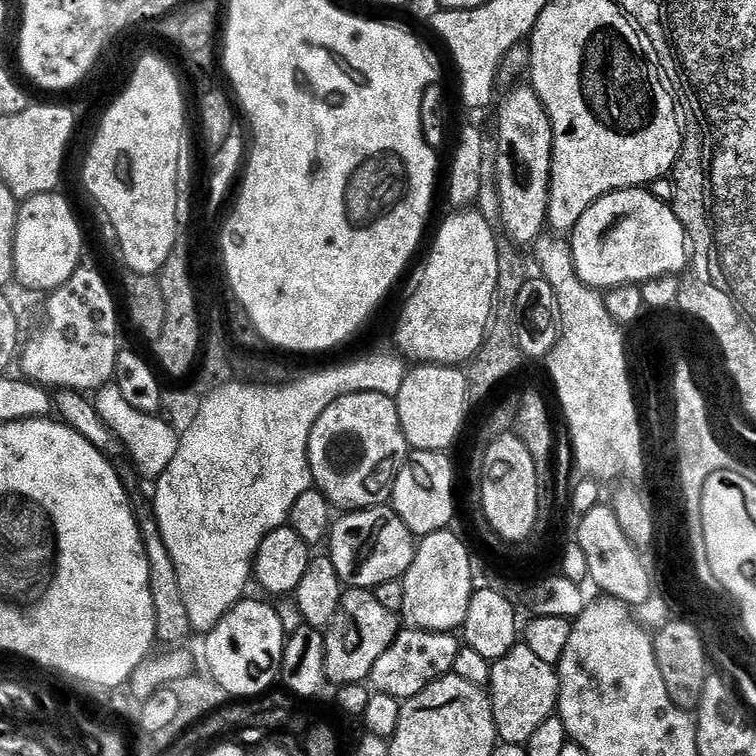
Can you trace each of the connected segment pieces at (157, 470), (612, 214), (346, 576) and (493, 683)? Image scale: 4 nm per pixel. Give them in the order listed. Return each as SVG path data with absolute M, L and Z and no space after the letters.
M115 382L106 385L105 388L95 393L94 403L102 422L106 422L106 426L114 433L115 439L119 440L123 449L126 452L128 450L129 454L132 455L137 470L149 478L161 476L166 470L166 466L170 466L174 454L178 454L180 432L171 423L168 425L166 421L160 420L159 415L134 410L122 398L122 393Z
M621 188L598 198L578 218L578 226L570 233L572 257L578 278L597 290L611 290L628 285L642 285L663 276L680 276L690 264L690 241L687 230L675 216L671 203L659 201L649 190Z
M377 506L352 510L341 516L344 517L333 523L326 541L327 555L334 562L334 570L338 570L341 585L374 590L382 582L403 578L406 570L410 570L410 562L414 562L418 540L394 509Z
M518 642L510 651L497 660L491 661L492 673L487 682L492 697L492 709L494 710L494 726L500 744L527 745L528 739L534 735L534 730L542 726L551 716L557 715L560 707L560 673L555 667L542 658L537 658L530 646Z

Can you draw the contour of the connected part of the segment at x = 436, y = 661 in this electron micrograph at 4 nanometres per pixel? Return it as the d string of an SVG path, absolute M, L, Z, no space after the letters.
M405 627L396 635L394 642L390 642L386 654L374 662L370 677L371 691L390 694L390 698L401 702L414 698L414 694L422 694L426 686L451 673L460 647L461 641L453 633Z

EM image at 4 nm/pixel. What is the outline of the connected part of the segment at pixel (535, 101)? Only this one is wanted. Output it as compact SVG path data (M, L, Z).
M524 86L524 88L516 88L513 90L512 93L509 94L508 97L505 98L504 101L501 102L500 117L498 117L496 120L496 196L498 199L500 199L500 224L501 225L499 224L499 227L502 229L502 232L503 232L502 227L504 227L505 234L509 236L509 237L508 236L505 236L505 237L507 237L507 239L511 241L513 245L521 246L520 244L528 244L528 246L532 246L532 245L535 245L536 241L539 240L541 236L545 235L546 225L548 222L548 191L550 190L551 177L552 177L552 123L550 122L550 118L548 117L548 112L542 106L542 102L538 98L538 94L536 93L535 90L533 90L532 87Z

